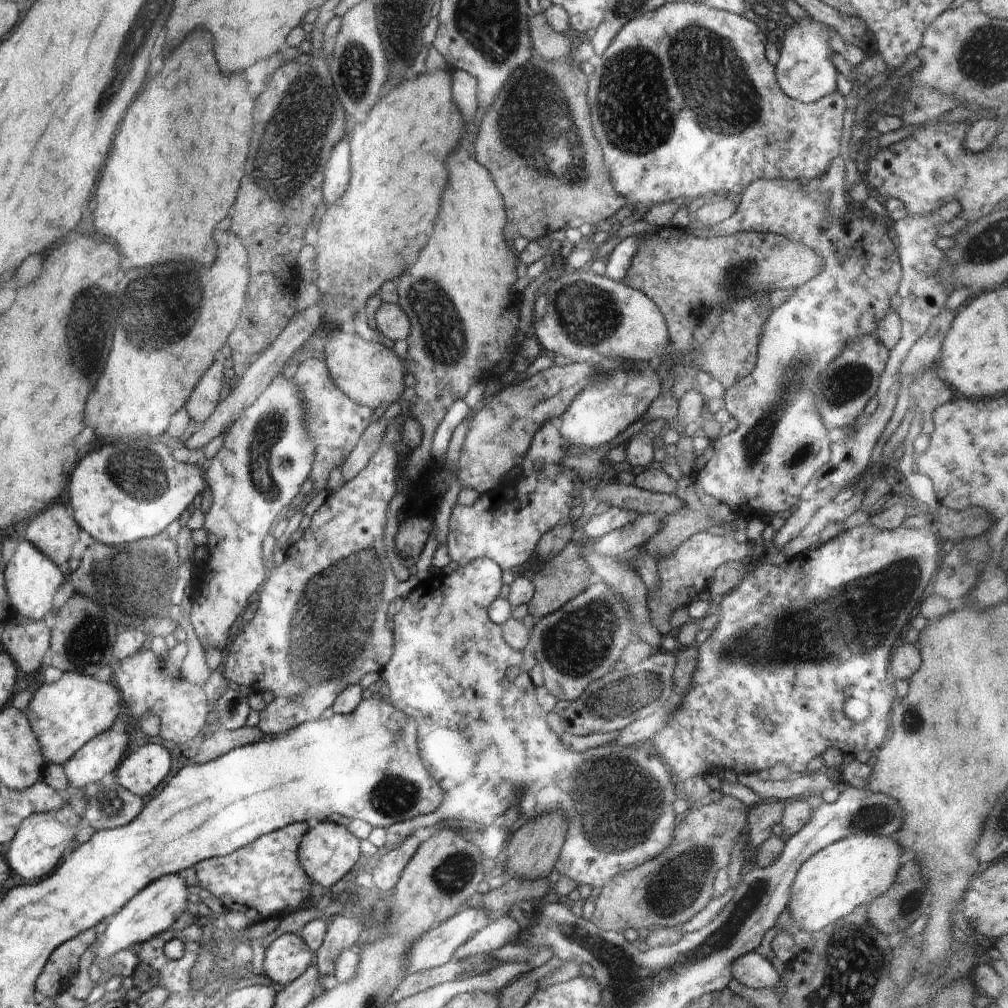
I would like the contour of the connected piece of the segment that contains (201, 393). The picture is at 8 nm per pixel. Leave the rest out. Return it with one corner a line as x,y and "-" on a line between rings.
214,364
206,372
202,382
196,386
196,390
194,390
196,396
190,396
190,400
186,404
186,410
188,410
192,420
204,422
215,411
216,406
220,402
220,397
225,393
222,389
222,384
220,384
223,373
222,364

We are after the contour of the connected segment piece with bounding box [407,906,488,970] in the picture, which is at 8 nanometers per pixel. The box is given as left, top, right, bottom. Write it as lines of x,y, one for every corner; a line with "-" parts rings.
466,906
462,912
458,911
450,920
439,924
438,928
426,931
426,936
421,936
409,948
407,966
410,970
430,970
450,962
454,950
488,922
485,911

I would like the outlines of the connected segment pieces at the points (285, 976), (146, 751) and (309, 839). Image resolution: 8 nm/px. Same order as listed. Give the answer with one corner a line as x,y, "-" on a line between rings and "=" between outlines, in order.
284,933
265,950
263,969
274,982
286,986
309,967
313,955
300,935
=
160,744
137,746
118,768
116,782
139,797
150,794
170,772
170,753
=
334,819
319,821
318,826
310,826
308,834
300,844
300,862
311,881
329,888
342,880
348,872
355,872
361,861
359,840
345,826
334,824

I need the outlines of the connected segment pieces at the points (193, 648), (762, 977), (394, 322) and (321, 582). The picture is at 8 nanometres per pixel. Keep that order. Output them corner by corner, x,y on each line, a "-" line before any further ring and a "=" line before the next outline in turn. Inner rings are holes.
188,628
185,632
187,634
188,651
180,668
180,678
202,687
211,675
206,662
205,648
198,640
194,629
=
756,950
740,955
732,965
732,976
748,988
766,989
778,982
778,972
=
382,302
375,314
378,332
390,340
399,341
408,338
410,321
398,304
=
406,419
397,423
391,421
381,447
368,466
364,467
364,474
360,472
348,480
342,488
338,488
338,492
334,490
320,510
312,514
310,530
306,530
302,540
294,544
298,552
286,552
284,564
272,565
272,574
255,595
258,607
250,624
244,630
238,626
233,630
221,670
226,680
245,684
254,693
272,692
272,701
260,713
258,723
264,736
281,735
306,721
320,719
322,712
334,704
344,688
360,682
360,678
368,672
380,672
392,656
392,632
386,626
386,610
392,600
398,596
408,596
414,590
414,584
400,584
394,578
384,552
383,535
386,508
397,493
397,476
402,459
392,450
391,444
400,440
401,426
-
352,578
364,578
372,584
350,584
354,582

